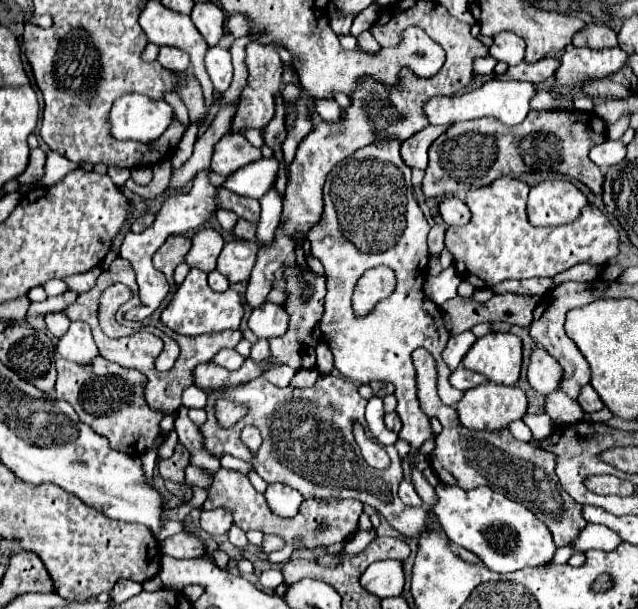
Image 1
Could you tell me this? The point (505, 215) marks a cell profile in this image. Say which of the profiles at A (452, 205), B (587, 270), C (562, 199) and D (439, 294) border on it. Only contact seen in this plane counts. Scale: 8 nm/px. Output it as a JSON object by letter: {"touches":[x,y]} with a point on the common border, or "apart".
{"A":{"touches":[469,211]},"B":{"touches":[576,265]},"C":{"touches":[552,225]},"D":{"touches":[457,272]}}

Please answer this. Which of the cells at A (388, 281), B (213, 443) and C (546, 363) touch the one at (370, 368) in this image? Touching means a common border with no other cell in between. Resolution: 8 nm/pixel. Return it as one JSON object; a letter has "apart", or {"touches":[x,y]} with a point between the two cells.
{"A":{"touches":[382,299]},"B":{"touches":[349,379]},"C":"apart"}

